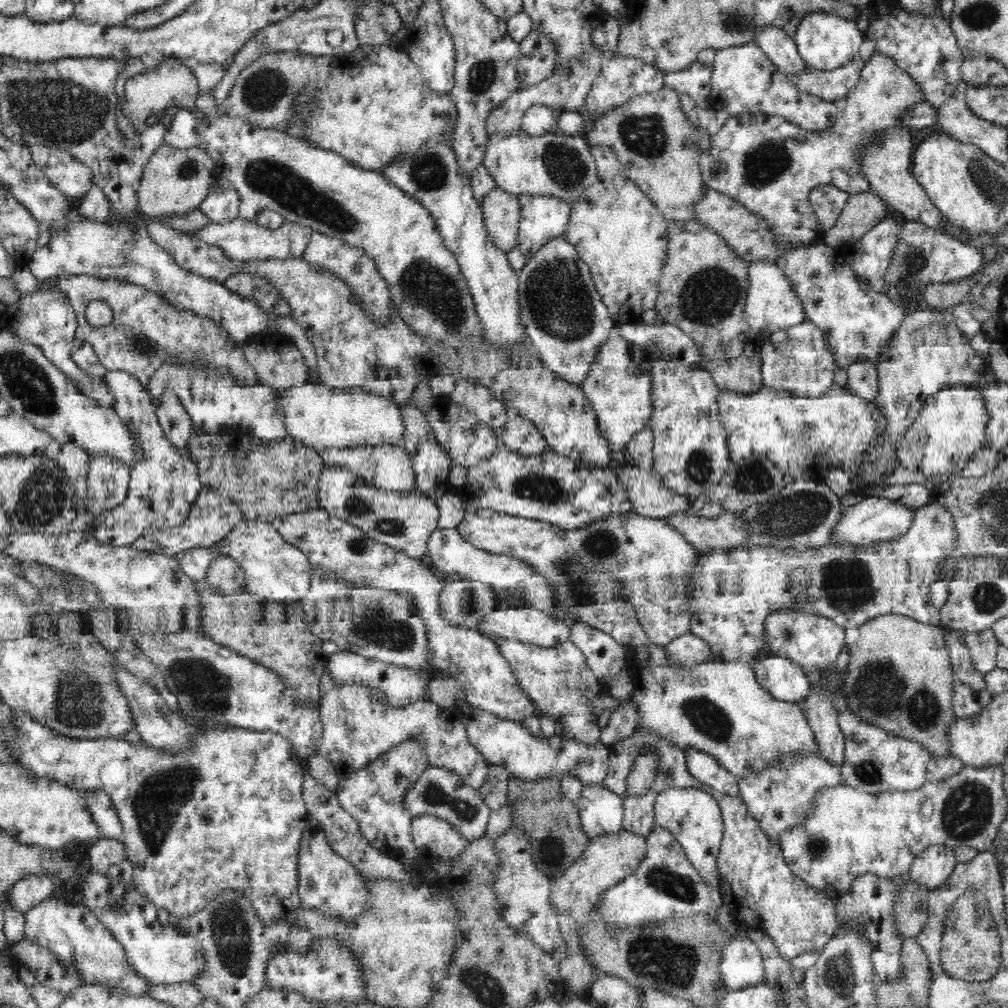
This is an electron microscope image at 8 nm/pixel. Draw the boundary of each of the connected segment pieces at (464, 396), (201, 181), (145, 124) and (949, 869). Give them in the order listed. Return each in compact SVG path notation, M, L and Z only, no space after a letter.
M459 381L450 394L450 399L459 400L478 419L489 424L501 436L501 428L510 418L510 410L488 388L468 381Z
M168 145L156 152L144 171L138 188L138 208L150 219L170 219L185 216L201 208L213 185L212 172L215 162L200 149L170 149Z
M168 57L160 66L146 74L134 76L134 79L126 84L124 112L135 132L140 132L154 125L158 118L165 114L178 113L180 110L195 112L199 97L200 84L191 69L176 57Z
M934 844L918 853L908 872L909 878L926 885L929 890L938 889L948 882L958 864L954 847Z

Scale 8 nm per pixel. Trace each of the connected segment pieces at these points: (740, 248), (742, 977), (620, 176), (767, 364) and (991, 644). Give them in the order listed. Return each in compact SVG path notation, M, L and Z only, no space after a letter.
M714 189L705 190L705 195L694 205L694 221L700 225L714 231L724 239L734 254L737 254L744 262L749 263L758 259L768 259L776 263L777 256L784 251L794 248L792 244L782 247L771 238L771 233L766 228L766 224L758 217L750 215L746 207L729 196L720 194Z
M746 926L739 927L737 936L722 950L721 971L726 991L764 982L763 958L757 944L746 933Z
M592 145L590 155L596 165L595 181L579 193L571 206L571 216L565 231L565 239L578 249L578 255L592 271L594 283L602 301L609 308L615 324L641 322L641 314L654 308L658 296L658 279L666 258L667 221L644 191L626 176L626 167L607 147Z
M806 318L802 324L774 332L761 344L763 384L796 393L798 396L817 397L830 390L835 383L835 357L822 329Z
M992 628L982 632L966 633L965 642L970 647L970 655L974 659L974 667L986 674L998 666L998 638Z

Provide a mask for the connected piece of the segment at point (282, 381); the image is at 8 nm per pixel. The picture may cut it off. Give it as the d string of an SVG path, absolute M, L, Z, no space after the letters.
M263 333L253 335L245 343L243 353L247 364L254 369L257 384L266 384L274 389L287 389L291 386L302 386L311 379L312 383L320 383L321 372L314 368L310 372L309 364L302 355L301 349L290 338L282 334Z

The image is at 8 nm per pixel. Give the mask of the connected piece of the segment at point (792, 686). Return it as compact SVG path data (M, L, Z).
M764 655L753 665L758 684L775 699L801 704L812 683L800 665L783 656Z

